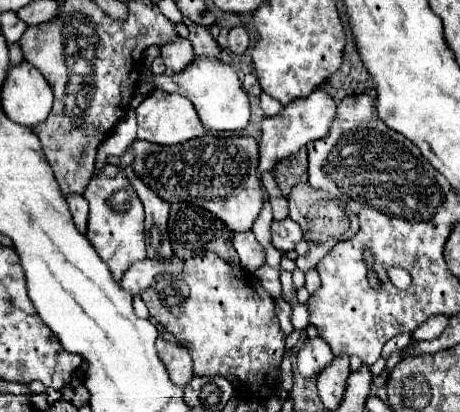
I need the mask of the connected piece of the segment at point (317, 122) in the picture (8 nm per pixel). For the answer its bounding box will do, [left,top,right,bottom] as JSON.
[258,88,336,174]

